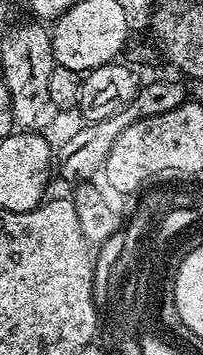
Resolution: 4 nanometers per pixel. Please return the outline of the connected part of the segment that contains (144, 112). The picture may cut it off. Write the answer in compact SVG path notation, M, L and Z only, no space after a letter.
M152 82L141 85L140 90L134 96L134 100L130 100L130 104L126 104L126 108L119 110L114 116L110 116L106 120L98 120L97 122L88 122L77 135L69 138L63 143L61 150L58 150L64 159L59 159L58 170L65 174L68 178L76 178L75 180L92 180L96 174L101 173L104 161L106 160L110 148L114 148L114 140L118 140L118 136L122 136L122 132L126 132L126 128L130 128L130 124L134 124L143 118L150 116L162 116L162 112L170 112L174 108L178 108L186 100L184 94L184 86L180 82Z

